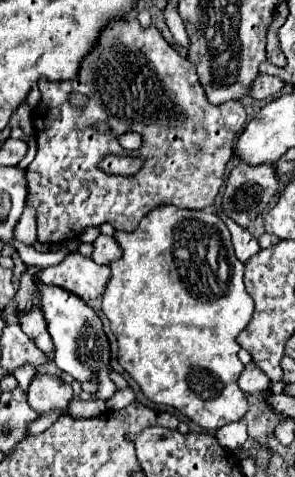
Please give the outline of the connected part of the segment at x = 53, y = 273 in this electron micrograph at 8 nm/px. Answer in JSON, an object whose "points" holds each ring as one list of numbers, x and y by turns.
{"points":[[79,252,69,254,61,264,45,268,39,274,41,284,59,286,83,302,99,298,105,292,105,286,111,278,109,266,99,266,91,258,81,256]]}

